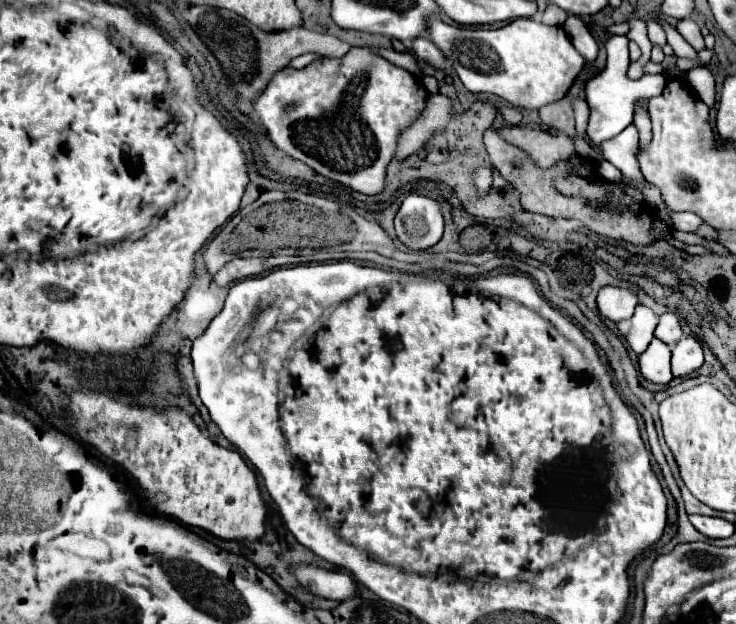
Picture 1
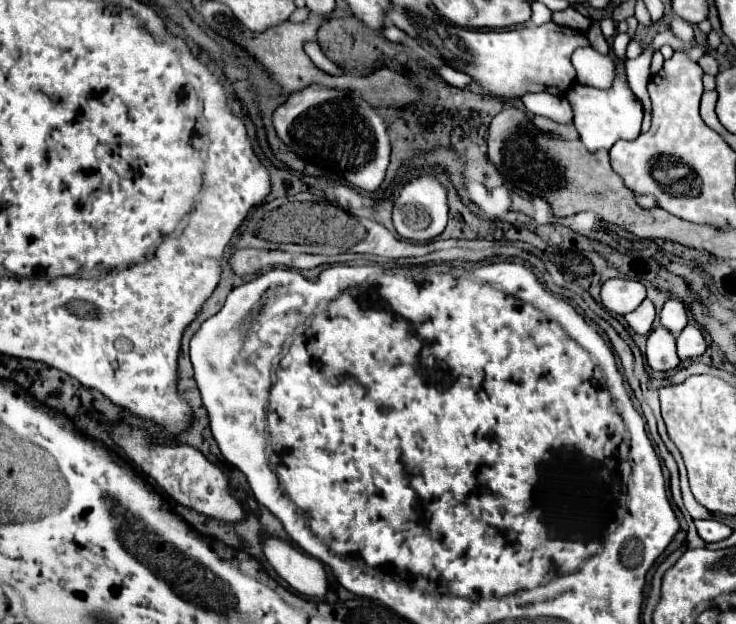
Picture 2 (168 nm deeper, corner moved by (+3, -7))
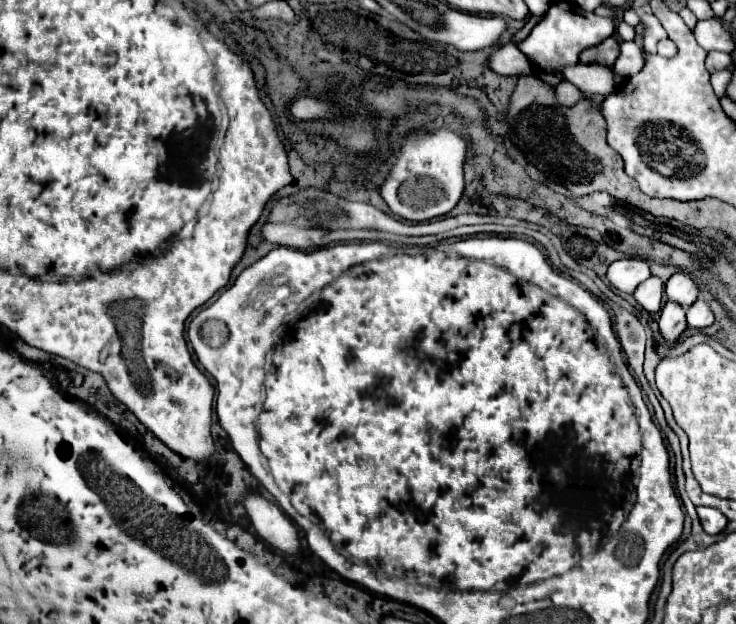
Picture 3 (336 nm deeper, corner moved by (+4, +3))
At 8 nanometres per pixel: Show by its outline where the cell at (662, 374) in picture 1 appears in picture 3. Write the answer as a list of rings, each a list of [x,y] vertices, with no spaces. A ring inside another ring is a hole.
[[[666,302],[666,306],[660,310],[660,322],[658,322],[658,330],[660,336],[666,342],[676,342],[680,338],[680,334],[686,330],[686,310],[674,302]]]

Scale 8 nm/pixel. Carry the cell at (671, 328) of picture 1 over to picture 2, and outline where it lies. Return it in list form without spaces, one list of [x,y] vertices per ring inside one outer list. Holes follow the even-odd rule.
[[[669,298],[659,314],[661,318],[661,326],[665,326],[667,330],[673,330],[673,334],[677,336],[689,322],[689,316],[687,316],[687,306],[681,302],[681,300],[675,300],[675,298]]]

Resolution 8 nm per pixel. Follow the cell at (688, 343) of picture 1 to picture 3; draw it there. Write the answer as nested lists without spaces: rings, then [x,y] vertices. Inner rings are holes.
[[[698,298],[698,300],[686,310],[686,322],[688,322],[688,328],[698,328],[698,330],[702,330],[702,328],[706,328],[706,326],[710,326],[710,324],[714,322],[714,314],[710,312],[708,304],[706,304],[702,298]]]

